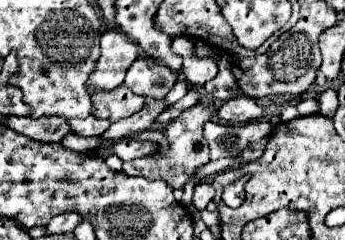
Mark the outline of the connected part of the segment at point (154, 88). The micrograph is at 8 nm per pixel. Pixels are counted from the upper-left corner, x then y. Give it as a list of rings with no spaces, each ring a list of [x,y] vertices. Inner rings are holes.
[[[137,58],[125,76],[125,86],[145,98],[165,98],[177,82],[177,72],[159,62]]]

